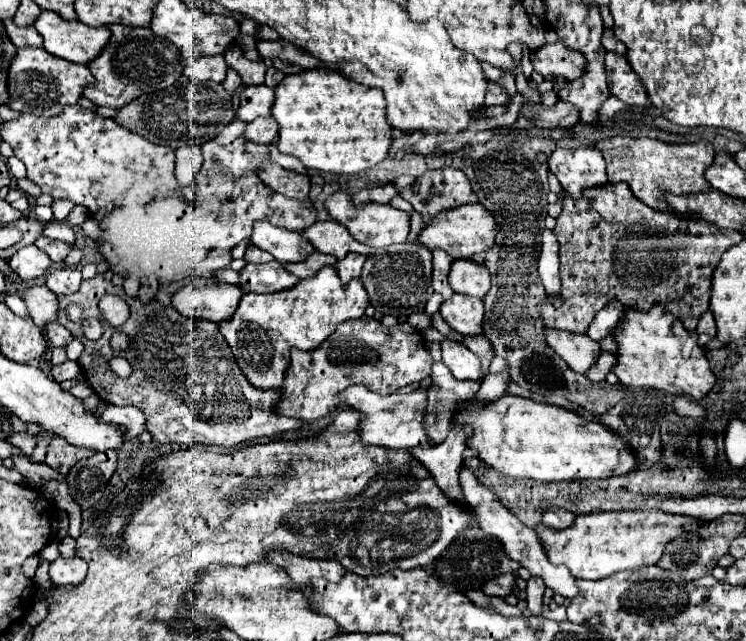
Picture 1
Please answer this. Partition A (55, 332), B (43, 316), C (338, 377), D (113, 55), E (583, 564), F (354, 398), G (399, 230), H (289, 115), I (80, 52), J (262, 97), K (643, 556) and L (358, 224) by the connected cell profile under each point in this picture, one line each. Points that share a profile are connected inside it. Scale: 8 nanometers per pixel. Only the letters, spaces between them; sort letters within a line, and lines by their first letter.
A
B
C
D
E K
F
G L
H
I
J

